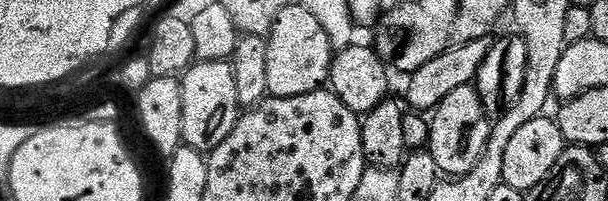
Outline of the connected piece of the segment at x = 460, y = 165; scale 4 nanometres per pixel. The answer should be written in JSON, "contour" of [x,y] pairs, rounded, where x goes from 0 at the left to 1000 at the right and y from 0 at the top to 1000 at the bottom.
{"contour":[[[780,418],[752,433],[712,547],[707,587],[706,751],[719,811],[724,866],[742,891],[763,881],[791,791],[808,687],[809,587],[803,582]]]}

